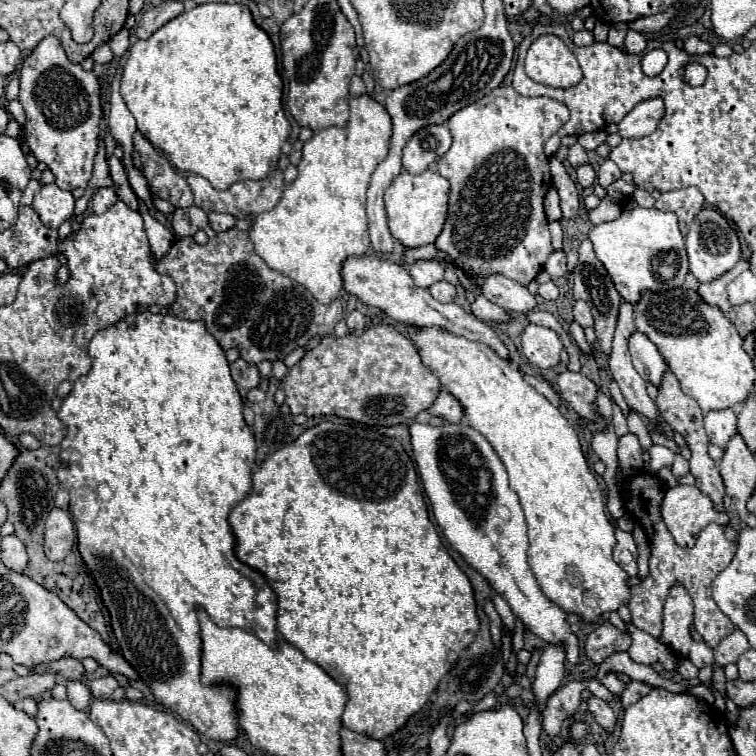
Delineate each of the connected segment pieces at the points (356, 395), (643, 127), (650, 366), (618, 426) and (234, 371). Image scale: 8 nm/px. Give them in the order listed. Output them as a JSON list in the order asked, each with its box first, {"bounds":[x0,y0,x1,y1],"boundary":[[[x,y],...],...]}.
[{"bounds":[281,326,441,426],"boundary":[[[371,326],[361,336],[325,336],[281,380],[293,414],[341,416],[371,426],[413,420],[437,398],[441,384],[421,364],[413,342],[393,326]]]},{"bounds":[619,98,663,138],"boundary":[[[653,98],[653,100],[645,100],[641,104],[637,104],[619,124],[619,134],[621,138],[643,138],[649,136],[657,124],[659,118],[663,116],[663,100],[661,98]]]},{"bounds":[629,332,667,388],"boundary":[[[635,332],[629,340],[629,352],[633,358],[633,366],[641,374],[641,378],[659,388],[667,364],[663,362],[663,356],[655,348],[655,344],[645,334]]]},{"bounds":[613,402,627,436],"boundary":[[[613,402],[613,426],[615,426],[615,434],[617,436],[625,436],[627,434],[627,422],[625,416],[621,414],[619,406]]]},{"bounds":[231,358,261,396],"boundary":[[[241,358],[231,364],[231,376],[233,376],[233,380],[235,380],[235,384],[237,384],[241,396],[245,396],[247,390],[249,390],[249,388],[255,388],[255,386],[259,384],[259,380],[261,380],[261,376],[259,376],[259,372],[257,372],[257,366],[247,364],[247,362],[241,360]]]}]

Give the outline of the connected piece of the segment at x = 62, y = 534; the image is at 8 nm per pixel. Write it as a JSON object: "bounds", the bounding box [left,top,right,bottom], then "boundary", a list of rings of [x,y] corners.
{"bounds":[45,508,75,562],"boundary":[[[53,508],[45,520],[45,554],[49,560],[59,562],[75,544],[75,526],[71,514]]]}

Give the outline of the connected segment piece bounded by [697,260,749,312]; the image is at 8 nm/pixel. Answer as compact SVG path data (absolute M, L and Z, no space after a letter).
M741 260L733 270L725 272L725 274L719 276L717 280L707 282L707 284L699 284L697 292L701 294L701 298L703 298L707 304L715 304L715 306L719 306L723 312L727 312L727 310L731 310L731 304L729 304L729 300L727 300L725 286L727 286L735 276L739 276L743 270L747 270L747 268L749 268L749 264L747 264L745 260Z

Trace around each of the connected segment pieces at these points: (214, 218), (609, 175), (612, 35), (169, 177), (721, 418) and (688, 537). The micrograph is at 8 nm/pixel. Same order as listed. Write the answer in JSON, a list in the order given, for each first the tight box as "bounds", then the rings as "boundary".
[{"bounds":[209,212,237,232],"boundary":[[[209,212],[209,224],[215,232],[225,232],[229,228],[233,228],[237,222],[235,216],[229,216],[229,214],[223,214],[223,212]]]},{"bounds":[597,160,621,188],"boundary":[[[605,160],[597,172],[597,182],[607,188],[611,182],[615,182],[617,178],[621,178],[621,172],[617,168],[617,164],[613,160]]]},{"bounds":[607,24,629,48],"boundary":[[[613,24],[611,30],[609,30],[609,38],[607,38],[607,42],[613,44],[613,46],[617,46],[617,48],[621,48],[627,30],[629,30],[627,24]]]},{"bounds":[133,132,193,208],"boundary":[[[135,132],[133,136],[133,146],[143,162],[143,174],[149,182],[151,194],[163,200],[171,200],[175,208],[193,206],[193,192],[187,184],[185,174],[175,170],[169,160],[159,154],[139,132]]]},{"bounds":[705,408,737,448],"boundary":[[[729,408],[707,412],[705,414],[705,432],[713,444],[717,444],[719,448],[725,448],[729,438],[737,432],[735,414]]]},{"bounds":[661,486,729,548],"boundary":[[[697,486],[669,488],[661,502],[661,518],[681,548],[693,548],[697,534],[711,522],[725,526],[729,516],[717,512]]]}]

